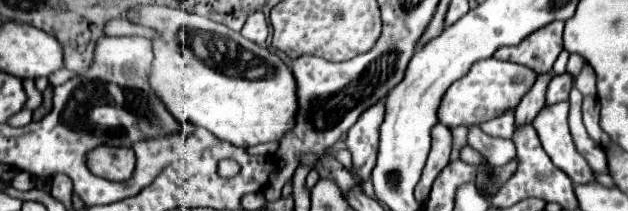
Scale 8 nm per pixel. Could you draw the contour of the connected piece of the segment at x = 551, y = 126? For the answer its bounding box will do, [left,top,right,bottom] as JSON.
[532,101,594,183]

